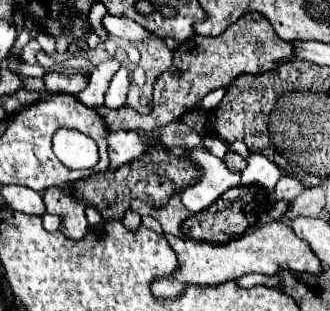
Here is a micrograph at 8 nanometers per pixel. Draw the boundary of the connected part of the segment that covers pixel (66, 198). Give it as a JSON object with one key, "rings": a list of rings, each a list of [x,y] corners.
{"rings":[[[73,186],[45,188],[43,198],[47,204],[47,212],[63,218],[65,224],[61,224],[61,232],[67,238],[79,240],[89,232],[89,224],[85,218],[85,206],[81,200],[73,196],[73,190],[75,190]]]}

